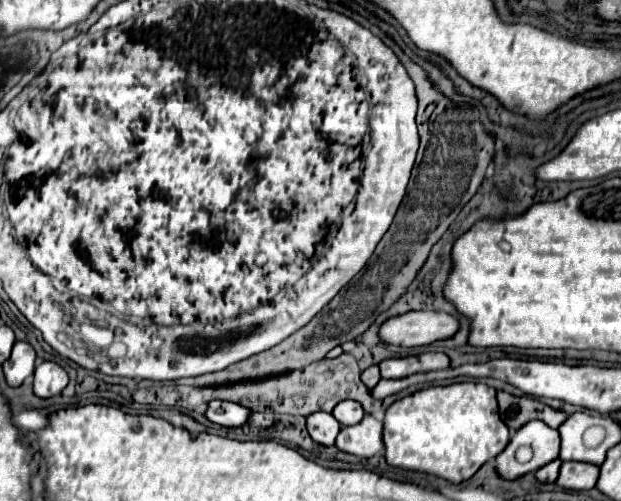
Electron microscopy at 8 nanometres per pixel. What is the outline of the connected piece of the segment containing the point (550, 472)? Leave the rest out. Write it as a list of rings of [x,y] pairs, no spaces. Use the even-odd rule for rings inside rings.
[[[557,458],[557,460],[553,460],[551,464],[545,464],[543,468],[539,468],[539,470],[535,472],[535,476],[537,476],[539,482],[555,482],[557,476],[559,476],[559,468],[561,468],[561,460]]]

